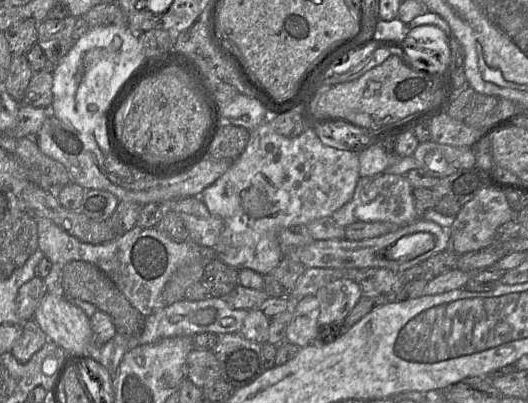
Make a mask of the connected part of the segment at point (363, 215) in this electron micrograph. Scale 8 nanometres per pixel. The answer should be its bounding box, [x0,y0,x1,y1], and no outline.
[351,172,417,225]

